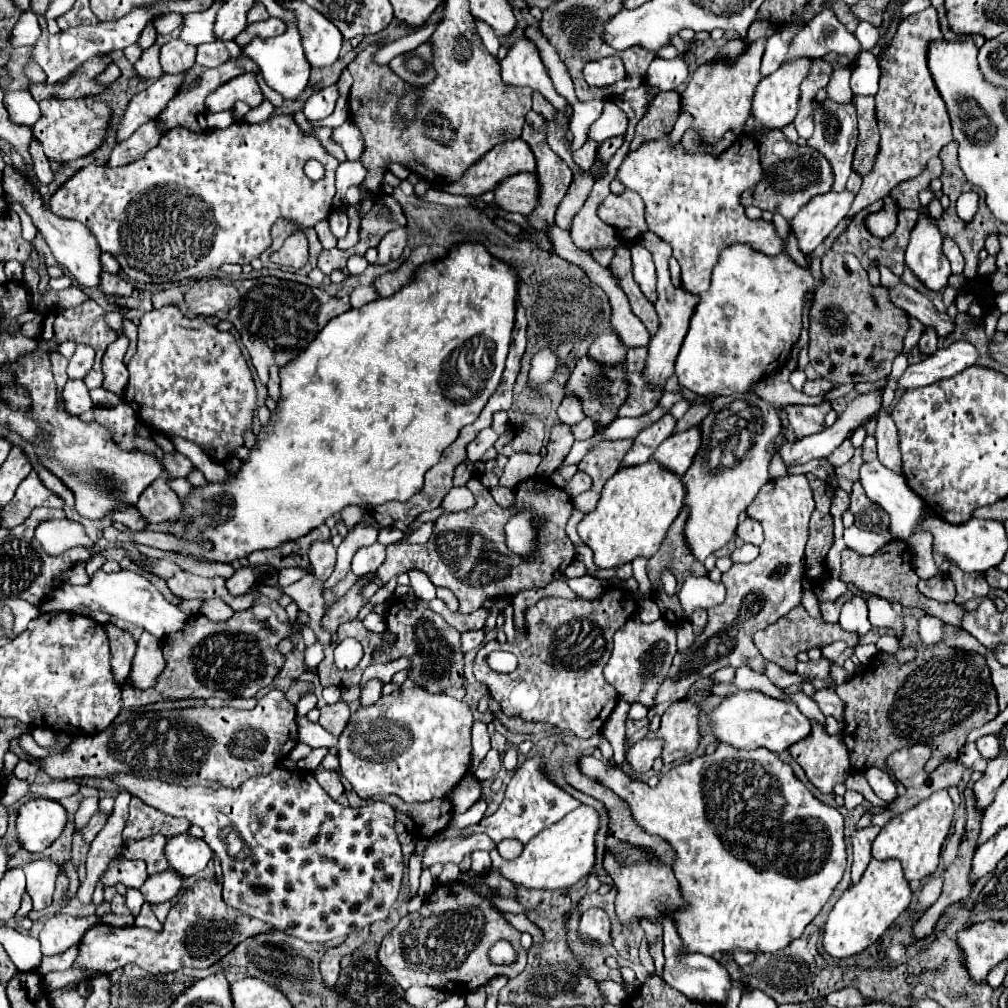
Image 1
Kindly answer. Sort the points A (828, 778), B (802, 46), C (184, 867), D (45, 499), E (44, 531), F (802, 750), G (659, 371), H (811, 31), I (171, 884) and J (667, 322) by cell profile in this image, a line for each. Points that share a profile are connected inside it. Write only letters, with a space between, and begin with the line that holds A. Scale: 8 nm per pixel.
A F
B H
C
D
E
G J
I

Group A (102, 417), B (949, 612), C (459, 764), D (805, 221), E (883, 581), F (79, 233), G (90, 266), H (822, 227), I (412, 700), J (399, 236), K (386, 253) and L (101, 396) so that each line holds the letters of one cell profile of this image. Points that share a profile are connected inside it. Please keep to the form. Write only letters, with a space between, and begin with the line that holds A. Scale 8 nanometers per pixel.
A
B E
C I
D H
F G
J K
L

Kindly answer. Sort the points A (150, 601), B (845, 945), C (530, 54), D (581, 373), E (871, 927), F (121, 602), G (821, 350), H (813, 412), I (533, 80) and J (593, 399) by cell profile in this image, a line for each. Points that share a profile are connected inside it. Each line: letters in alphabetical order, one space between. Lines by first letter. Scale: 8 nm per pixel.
A F
B E
C I
D J
G
H

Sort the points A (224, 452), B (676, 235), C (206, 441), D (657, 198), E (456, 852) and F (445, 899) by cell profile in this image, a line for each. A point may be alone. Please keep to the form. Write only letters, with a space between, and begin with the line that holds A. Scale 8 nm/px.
A C
B D
E
F

